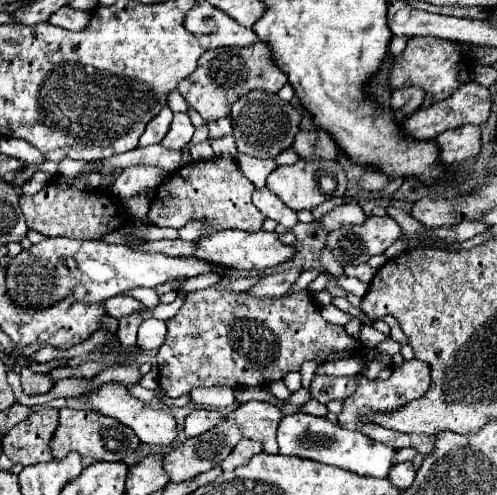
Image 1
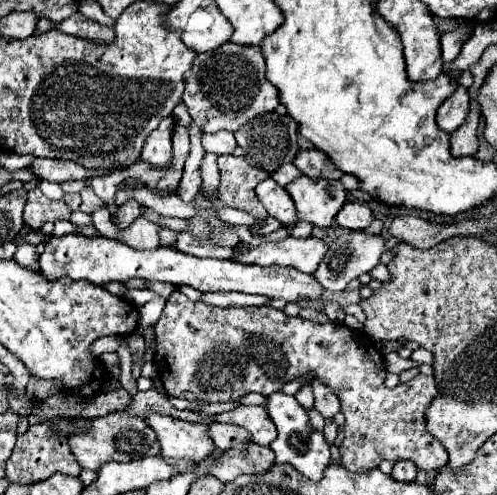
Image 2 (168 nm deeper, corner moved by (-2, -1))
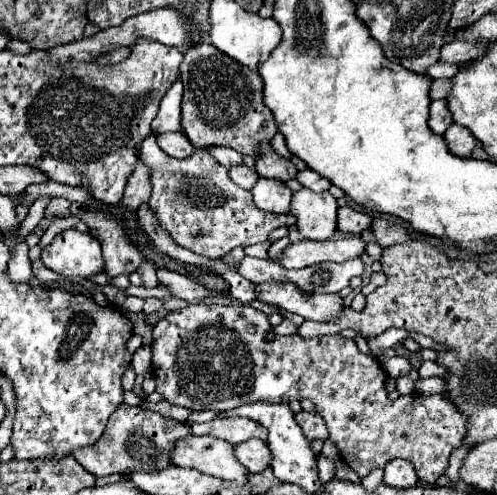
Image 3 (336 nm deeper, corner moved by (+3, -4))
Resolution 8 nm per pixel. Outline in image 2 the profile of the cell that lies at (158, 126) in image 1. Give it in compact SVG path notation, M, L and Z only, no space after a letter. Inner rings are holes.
M172 117L160 121L160 125L146 137L142 147L142 161L154 167L166 167L172 161L172 147L170 147L170 133L172 133Z

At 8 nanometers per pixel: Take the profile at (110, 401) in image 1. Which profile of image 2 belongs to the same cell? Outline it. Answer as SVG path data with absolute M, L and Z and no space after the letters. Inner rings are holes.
M144 413L142 419L156 433L160 455L164 459L188 459L200 461L214 451L214 443L208 437L206 425L188 423L160 413Z

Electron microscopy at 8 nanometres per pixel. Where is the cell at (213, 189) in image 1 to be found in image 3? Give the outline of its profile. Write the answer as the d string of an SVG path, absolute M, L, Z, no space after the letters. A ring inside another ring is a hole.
M241 164L241 166L235 166L235 168L231 168L229 170L229 176L231 176L231 180L235 182L235 184L239 184L241 188L253 188L253 184L257 182L257 174L251 170L251 168L247 168L245 164Z

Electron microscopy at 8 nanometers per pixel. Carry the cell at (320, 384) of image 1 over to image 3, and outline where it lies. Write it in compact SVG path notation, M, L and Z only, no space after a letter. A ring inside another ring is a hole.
M299 412L295 418L297 418L297 424L301 426L305 438L309 438L309 442L329 438L327 426L325 426L325 422L321 420L321 416L317 412Z

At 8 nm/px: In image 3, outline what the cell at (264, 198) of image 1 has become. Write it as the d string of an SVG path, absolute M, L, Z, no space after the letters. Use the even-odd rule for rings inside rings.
M259 178L255 186L251 188L251 192L253 192L253 200L257 208L265 212L275 212L275 214L289 212L293 192L281 180Z

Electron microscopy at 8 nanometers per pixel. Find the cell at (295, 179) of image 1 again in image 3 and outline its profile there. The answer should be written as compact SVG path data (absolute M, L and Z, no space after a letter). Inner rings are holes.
M301 188L293 194L291 212L297 216L297 230L307 240L329 240L337 230L337 200L329 192L315 194Z

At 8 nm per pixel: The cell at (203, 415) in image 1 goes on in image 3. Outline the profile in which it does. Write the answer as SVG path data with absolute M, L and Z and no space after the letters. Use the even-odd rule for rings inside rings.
M247 440L235 446L235 456L251 474L269 468L269 446L265 446L265 440Z

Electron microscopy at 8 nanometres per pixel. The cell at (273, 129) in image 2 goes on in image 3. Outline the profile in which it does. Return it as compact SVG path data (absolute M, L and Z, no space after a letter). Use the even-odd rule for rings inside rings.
M265 142L261 146L261 156L257 158L255 168L257 168L259 176L275 178L275 180L281 180L281 182L287 182L287 180L297 176L297 168L291 164L291 160L277 156L269 142Z

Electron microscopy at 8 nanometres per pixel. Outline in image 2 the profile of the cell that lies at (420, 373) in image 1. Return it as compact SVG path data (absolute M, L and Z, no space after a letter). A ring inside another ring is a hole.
M180 291L166 301L154 331L156 365L164 389L172 397L216 403L238 401L250 391L272 395L280 391L284 383L306 371L314 371L316 379L332 387L340 397L342 413L346 415L340 447L340 461L346 469L370 471L384 459L408 459L424 471L438 471L448 463L448 453L442 443L436 441L424 425L424 411L438 393L434 377L420 373L412 380L388 389L384 385L384 359L380 357L376 343L362 331L350 331L346 325L336 323L320 325L302 317L288 317L284 311L268 305L254 309L212 307L202 301L190 301ZM218 355L230 359L236 367L236 375L230 381L224 379L214 385L214 363L218 361Z

